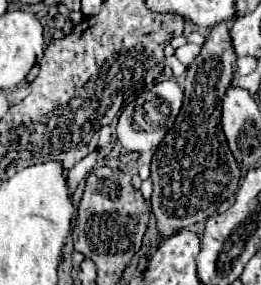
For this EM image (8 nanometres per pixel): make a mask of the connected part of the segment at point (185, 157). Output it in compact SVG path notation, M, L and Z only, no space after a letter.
M224 22L216 24L202 46L202 52L188 68L182 110L174 126L158 144L152 158L154 192L150 204L152 214L158 220L158 230L166 238L184 226L204 222L218 210L224 200L232 198L238 190L238 182L242 176L240 166L228 148L220 122L220 104L226 86L232 82L234 66L236 52L232 48L230 30Z

